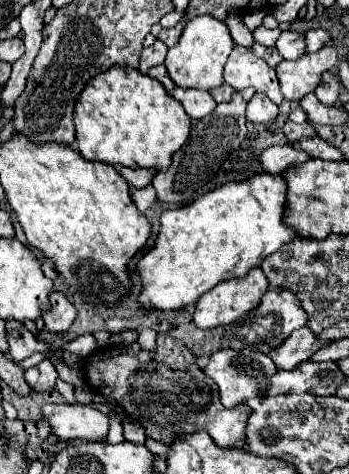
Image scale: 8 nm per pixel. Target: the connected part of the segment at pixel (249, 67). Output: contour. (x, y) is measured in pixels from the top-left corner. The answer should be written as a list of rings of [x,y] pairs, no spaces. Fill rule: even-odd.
[[[241,45],[233,47],[233,51],[227,59],[227,65],[225,65],[223,79],[235,91],[253,87],[255,91],[265,93],[275,105],[281,105],[281,101],[283,101],[275,69],[269,67],[261,57],[257,57],[255,53],[251,53],[249,49],[245,49]]]

